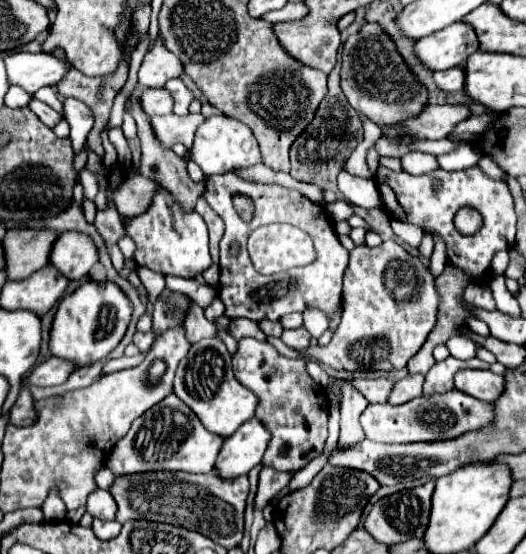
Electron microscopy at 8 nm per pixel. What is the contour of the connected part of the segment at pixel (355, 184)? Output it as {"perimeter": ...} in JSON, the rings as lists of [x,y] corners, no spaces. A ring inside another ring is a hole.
{"perimeter":[[[341,170],[337,177],[337,184],[341,196],[349,200],[353,206],[361,208],[379,208],[379,194],[375,182],[369,178],[355,178]]]}

